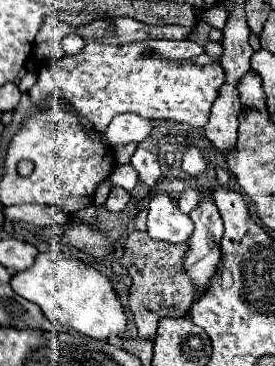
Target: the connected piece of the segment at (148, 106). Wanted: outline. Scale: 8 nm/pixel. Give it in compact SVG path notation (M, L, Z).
M146 39L124 46L88 42L80 54L64 56L38 70L38 82L30 88L32 104L40 106L48 96L58 96L88 118L96 132L104 132L112 118L122 112L134 112L144 118L172 118L204 128L212 102L226 80L224 68L220 64L176 64L202 52L204 48L191 40Z

